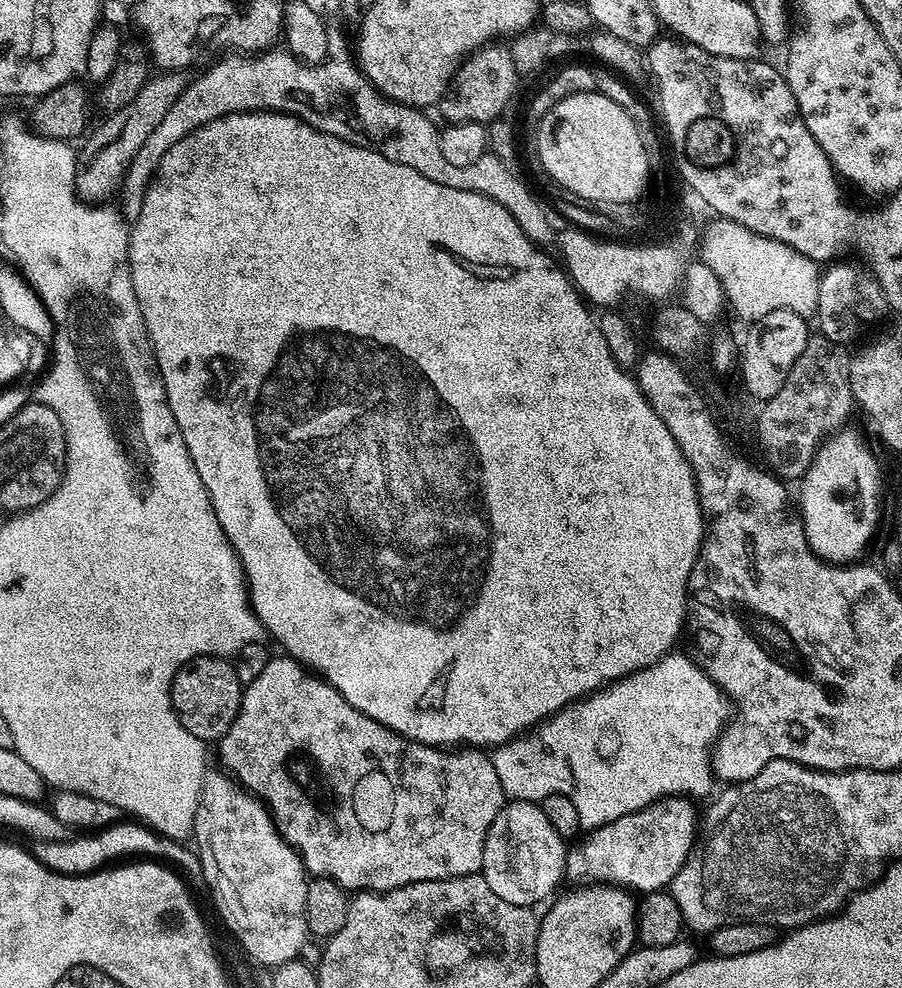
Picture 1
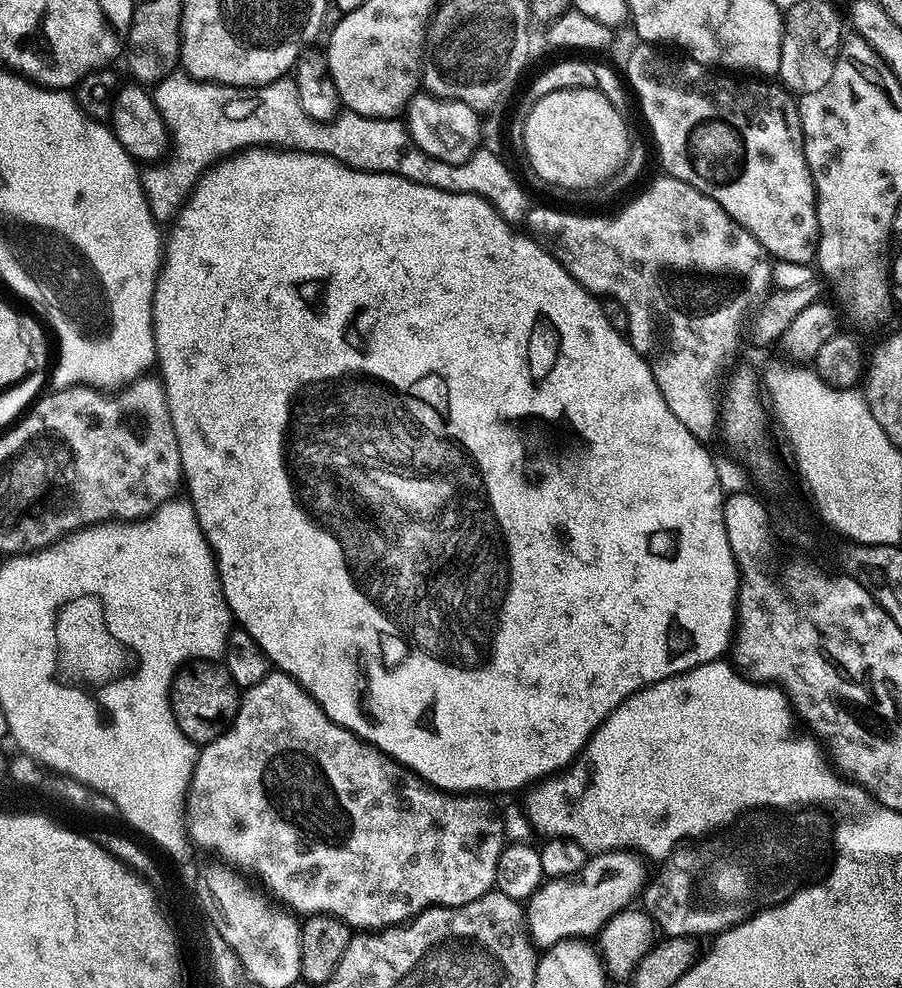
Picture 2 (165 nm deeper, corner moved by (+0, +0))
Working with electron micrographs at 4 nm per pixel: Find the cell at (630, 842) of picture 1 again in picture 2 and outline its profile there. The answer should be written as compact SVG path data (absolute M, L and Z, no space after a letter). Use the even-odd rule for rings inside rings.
M626 850L602 852L587 860L584 869L575 876L552 878L541 884L540 889L526 901L526 927L536 948L543 950L563 940L595 937L611 916L627 909L633 903L632 898L641 895L646 875L644 876L644 868L640 863L641 859L637 855Z

